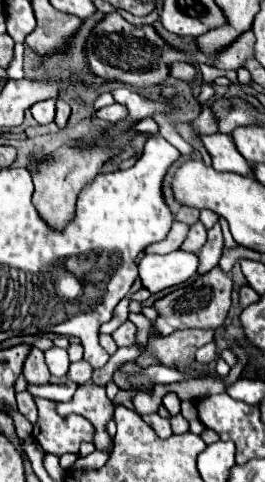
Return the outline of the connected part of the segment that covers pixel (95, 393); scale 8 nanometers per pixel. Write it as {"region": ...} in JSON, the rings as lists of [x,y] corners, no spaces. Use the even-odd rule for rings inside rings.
{"region":[[[96,384],[80,386],[76,390],[74,398],[70,402],[62,402],[60,408],[62,408],[62,416],[74,412],[74,414],[82,414],[84,418],[88,418],[92,422],[92,426],[96,428],[94,446],[98,450],[110,446],[110,436],[106,432],[106,424],[114,416],[114,404],[108,400],[106,390],[102,386],[96,386]]]}

